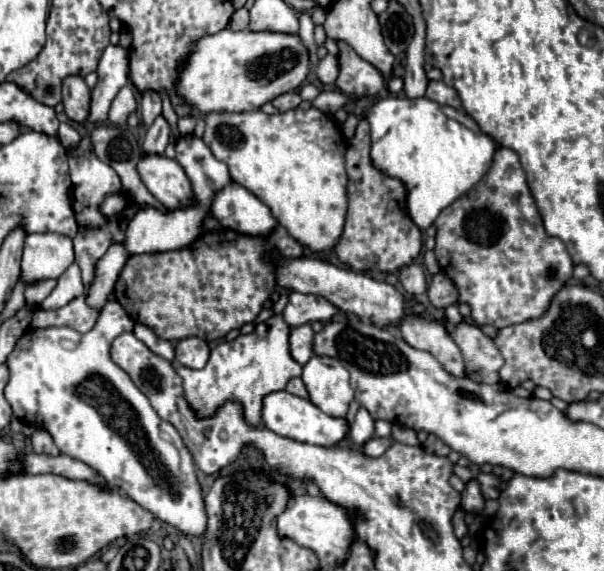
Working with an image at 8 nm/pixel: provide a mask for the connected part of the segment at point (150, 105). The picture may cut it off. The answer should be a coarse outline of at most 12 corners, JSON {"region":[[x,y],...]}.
{"region":[[156,91],[140,97],[140,115],[144,125],[152,125],[162,113],[162,101]]}

